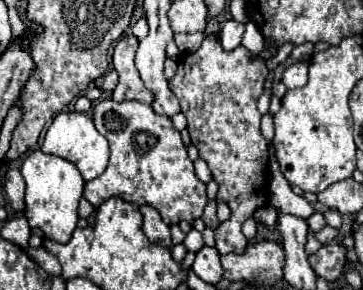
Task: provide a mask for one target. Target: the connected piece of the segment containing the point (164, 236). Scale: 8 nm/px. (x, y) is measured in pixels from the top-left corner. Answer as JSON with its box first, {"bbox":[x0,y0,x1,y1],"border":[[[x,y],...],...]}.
{"bbox":[139,205,171,247],"border":[[[141,205],[139,207],[141,215],[143,215],[143,233],[147,235],[147,239],[155,245],[163,245],[163,247],[171,247],[171,233],[169,233],[169,225],[165,225],[161,221],[161,215],[151,207],[151,205]]]}

